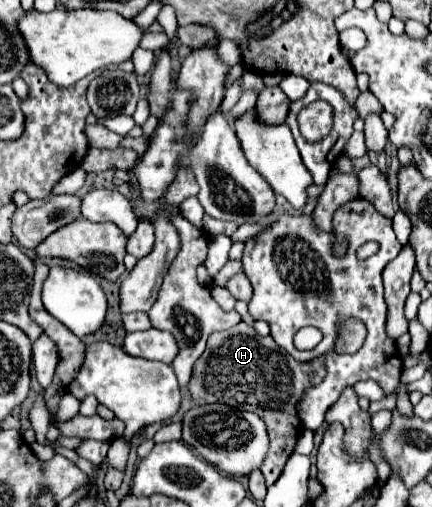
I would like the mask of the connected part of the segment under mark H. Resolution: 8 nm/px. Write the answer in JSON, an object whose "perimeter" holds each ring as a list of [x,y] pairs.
{"perimeter":[[[241,321],[233,329],[219,331],[209,337],[205,353],[193,365],[189,391],[193,399],[201,399],[203,403],[225,403],[235,409],[253,411],[265,419],[271,445],[261,473],[269,487],[279,479],[293,453],[297,435],[301,433],[301,423],[295,411],[297,399],[309,385],[321,383],[325,373],[323,357],[313,359],[311,363],[297,363],[291,355],[281,351],[271,337],[257,335],[251,325]]]}

